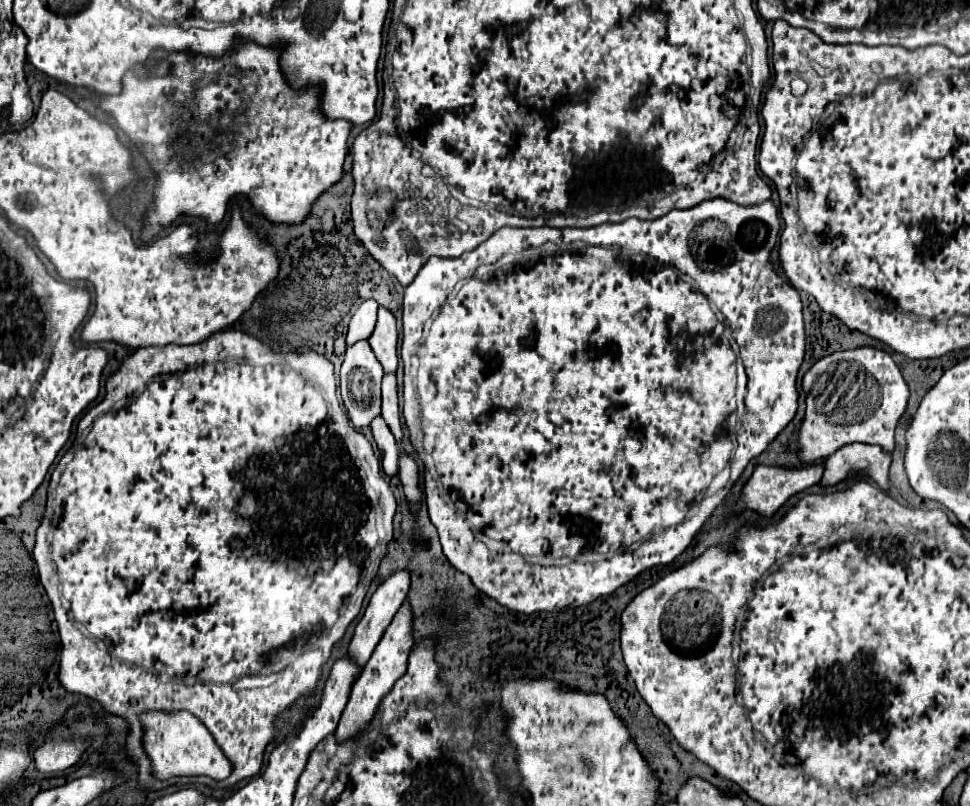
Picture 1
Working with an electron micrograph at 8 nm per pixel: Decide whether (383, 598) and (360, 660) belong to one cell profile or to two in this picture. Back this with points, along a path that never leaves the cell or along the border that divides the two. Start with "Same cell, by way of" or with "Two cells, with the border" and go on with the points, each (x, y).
Same cell, by way of (374, 629)

